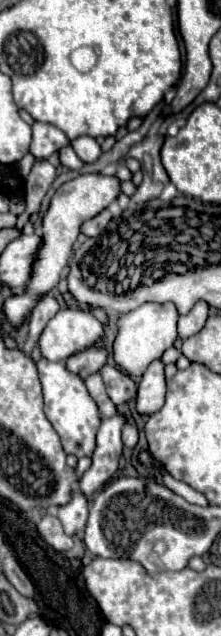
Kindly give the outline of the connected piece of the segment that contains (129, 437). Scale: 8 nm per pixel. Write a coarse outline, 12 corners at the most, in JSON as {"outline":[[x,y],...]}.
{"outline":[[126,423],[122,430],[124,446],[134,448],[139,432],[135,425]]}

